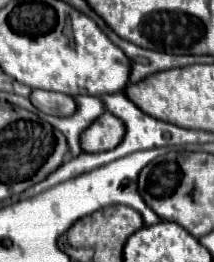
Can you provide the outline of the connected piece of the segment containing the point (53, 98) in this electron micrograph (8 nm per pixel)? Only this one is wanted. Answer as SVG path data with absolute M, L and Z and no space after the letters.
M33 90L31 92L31 102L45 114L53 116L71 116L77 110L77 104L71 96L59 94L59 92L49 92L49 90Z

